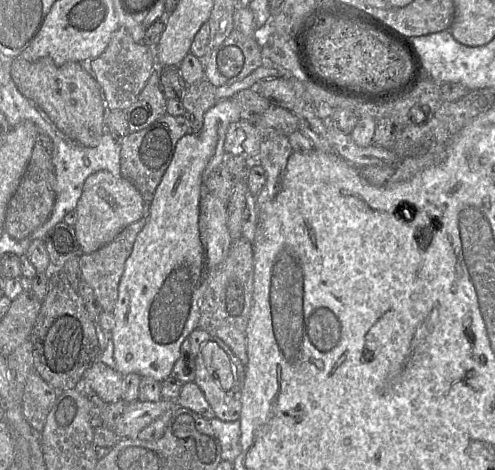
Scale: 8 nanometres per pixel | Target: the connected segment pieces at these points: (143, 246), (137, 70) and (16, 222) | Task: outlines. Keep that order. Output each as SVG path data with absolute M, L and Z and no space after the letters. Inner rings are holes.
M234 98L219 100L205 113L201 131L186 134L176 144L170 165L151 201L149 219L135 239L119 282L118 298L113 309L115 325L109 333L109 341L111 340L114 346L116 371L123 376L136 373L162 383L172 376L172 369L180 357L183 341L197 328L200 317L199 303L205 291L208 270L207 253L199 231L200 201L209 192L206 180L220 159L227 129L230 124L240 120L238 101Z
M164 20L155 21L145 31L144 43L136 43L124 27L111 36L104 52L90 61L90 73L97 81L105 105L110 110L126 110L137 99L155 70L155 47L165 30Z
M39 133L24 176L11 198L5 217L5 232L16 240L29 237L51 216L56 201L56 174L53 164L53 140Z

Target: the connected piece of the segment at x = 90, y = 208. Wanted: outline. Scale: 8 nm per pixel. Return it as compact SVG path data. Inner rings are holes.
M107 170L89 175L84 183L75 211L76 235L84 254L91 253L111 242L123 229L143 215L144 199L139 190L126 178L116 177Z

